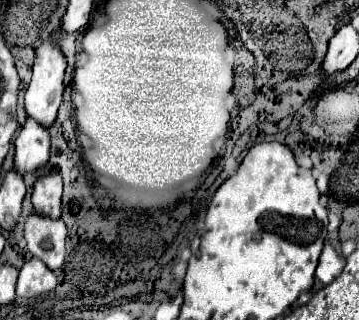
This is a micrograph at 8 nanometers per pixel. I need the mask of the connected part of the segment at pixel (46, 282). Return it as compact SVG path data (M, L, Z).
M29 259L21 271L17 281L17 295L19 297L39 297L43 293L49 293L57 287L57 275L41 261L41 259Z

